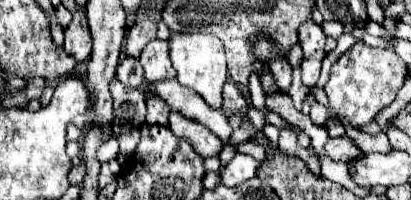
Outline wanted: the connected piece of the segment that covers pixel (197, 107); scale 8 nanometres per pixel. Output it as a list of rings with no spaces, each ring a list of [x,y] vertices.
[[[166,80],[156,84],[156,94],[160,94],[160,98],[166,100],[168,106],[172,106],[174,110],[180,110],[188,118],[208,126],[208,130],[212,130],[222,142],[230,138],[232,128],[224,118],[224,114],[220,114],[220,110],[212,110],[204,102],[204,98],[200,98],[200,94],[196,94],[194,90],[184,88],[176,80]]]

